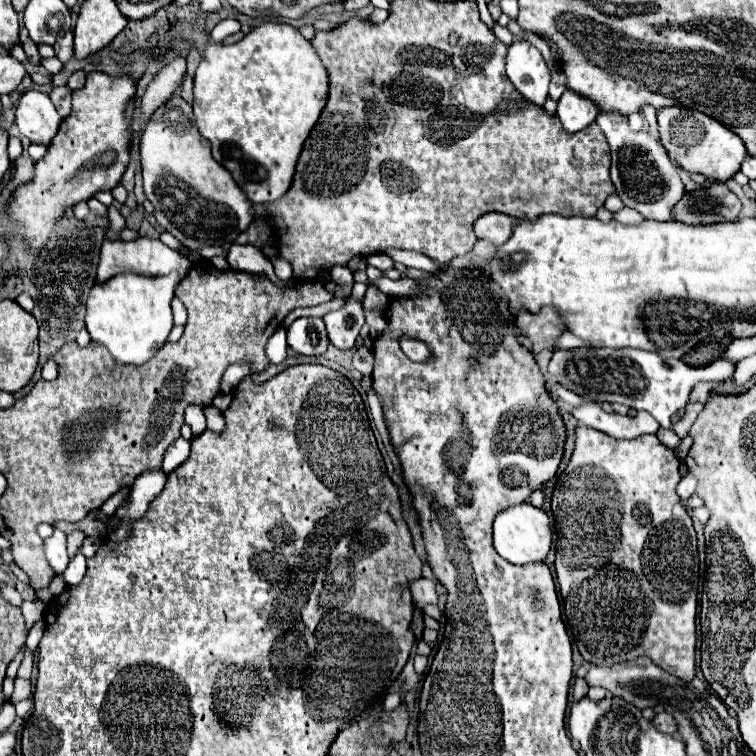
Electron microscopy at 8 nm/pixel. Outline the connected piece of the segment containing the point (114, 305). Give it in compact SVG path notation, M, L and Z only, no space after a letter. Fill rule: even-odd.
M176 272L168 276L140 276L140 274L116 274L106 282L94 284L86 302L86 328L92 340L104 344L108 352L122 364L144 364L148 362L174 326L170 300L180 282Z

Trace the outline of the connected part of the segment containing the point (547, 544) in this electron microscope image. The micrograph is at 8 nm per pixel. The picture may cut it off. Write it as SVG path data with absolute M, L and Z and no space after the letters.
M524 502L520 506L502 512L494 520L494 548L496 552L514 564L528 564L528 562L542 562L550 548L552 548L554 534L551 524L552 518L544 510Z

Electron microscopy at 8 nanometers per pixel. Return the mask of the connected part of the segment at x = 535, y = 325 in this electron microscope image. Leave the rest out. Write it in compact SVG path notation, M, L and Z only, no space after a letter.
M544 306L538 314L520 310L520 314L516 316L516 328L522 334L526 334L528 348L534 354L544 348L554 350L556 340L566 332L566 326L564 326L560 314L550 306Z

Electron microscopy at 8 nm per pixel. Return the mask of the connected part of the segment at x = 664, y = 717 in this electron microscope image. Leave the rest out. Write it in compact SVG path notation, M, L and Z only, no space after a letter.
M660 712L660 714L656 714L654 716L654 720L652 720L652 724L654 724L654 728L658 728L660 732L666 732L666 734L674 734L676 732L676 720L668 714L668 712Z

